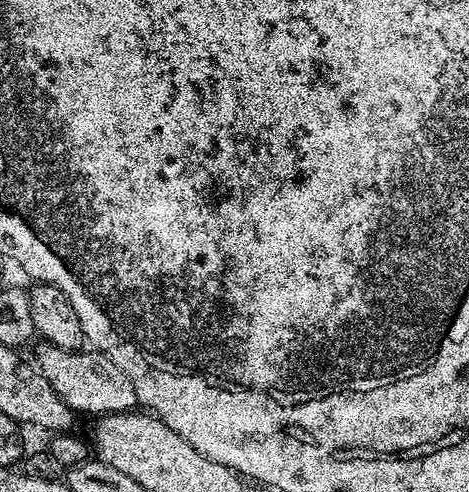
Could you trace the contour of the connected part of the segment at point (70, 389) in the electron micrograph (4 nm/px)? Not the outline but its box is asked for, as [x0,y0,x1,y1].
[34,342,136,417]

